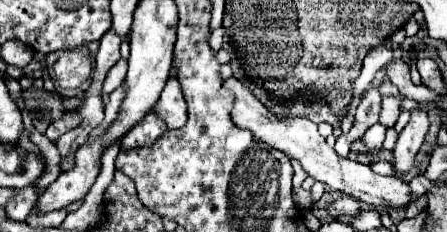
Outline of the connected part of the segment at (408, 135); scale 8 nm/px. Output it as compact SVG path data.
M411 98L403 100L403 106L409 108L411 112L411 120L409 124L405 126L405 130L399 134L399 140L397 140L397 146L393 150L393 156L395 156L395 170L401 174L409 172L411 166L415 164L415 154L419 152L423 140L425 140L425 134L429 130L429 118L427 118L427 112L421 112L419 110L419 104Z

